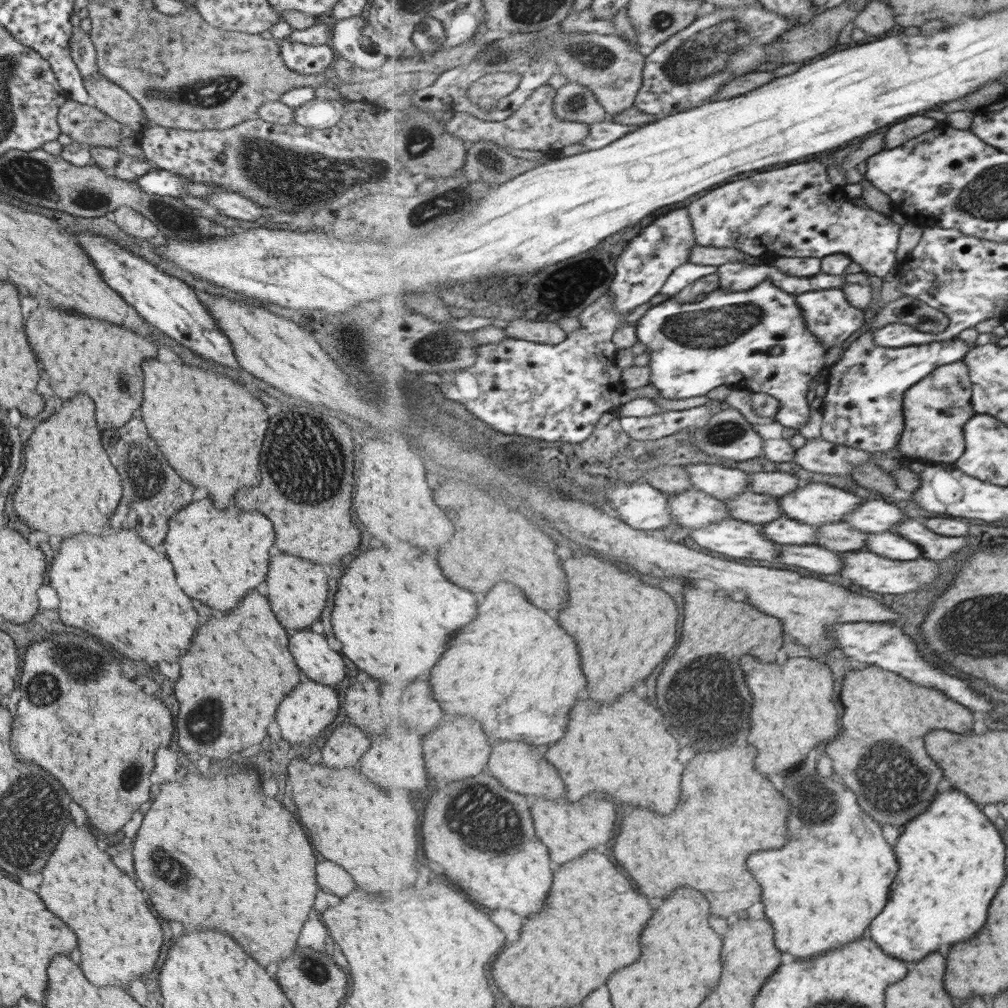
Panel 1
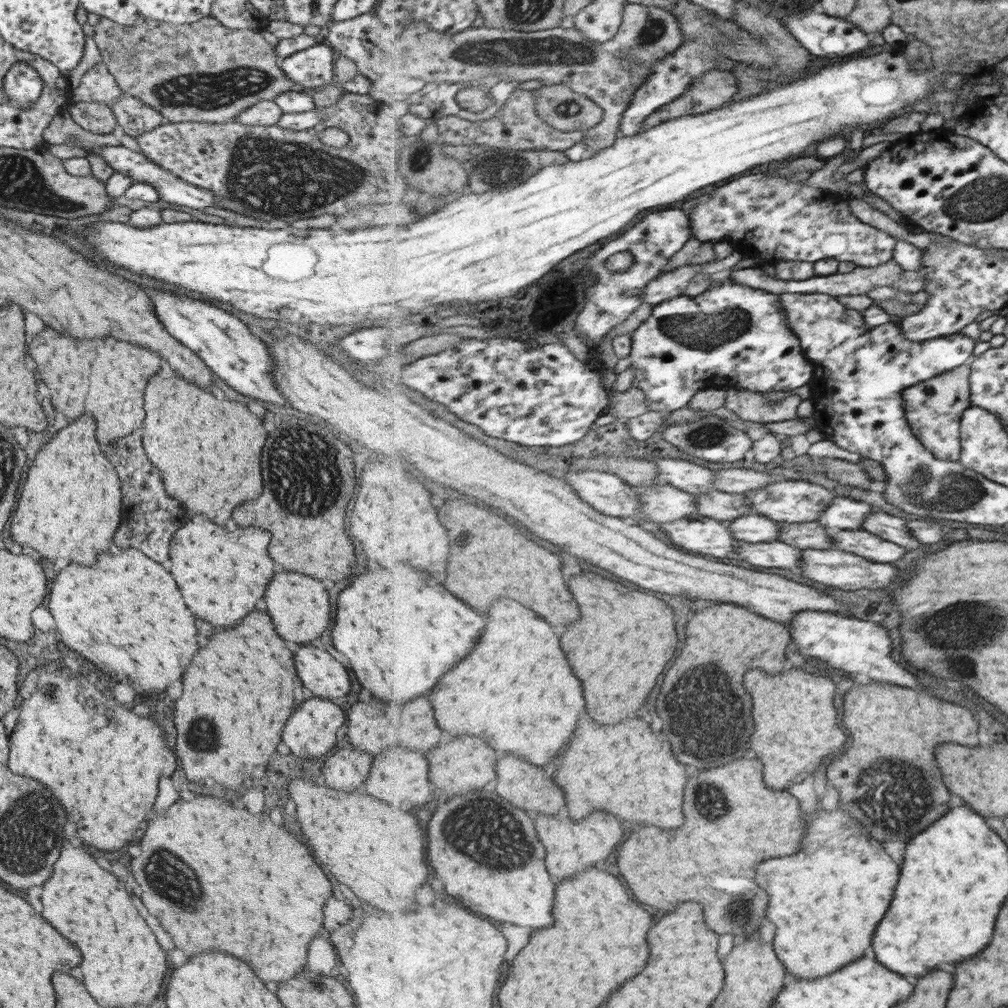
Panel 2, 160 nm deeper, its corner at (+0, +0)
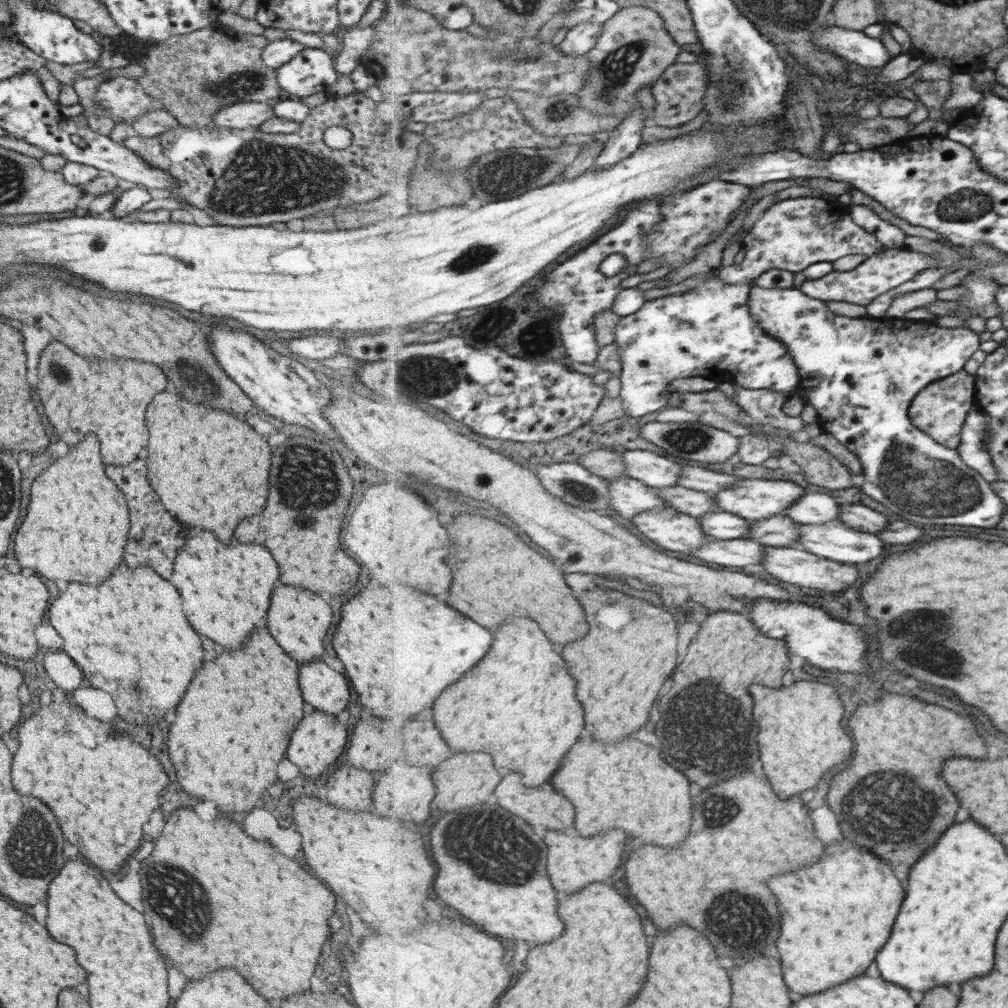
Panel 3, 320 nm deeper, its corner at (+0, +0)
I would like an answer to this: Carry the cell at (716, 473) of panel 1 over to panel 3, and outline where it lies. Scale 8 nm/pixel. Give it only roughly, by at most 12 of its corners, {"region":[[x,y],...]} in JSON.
{"region":[[647,450],[621,453],[627,476],[657,489],[683,466]]}

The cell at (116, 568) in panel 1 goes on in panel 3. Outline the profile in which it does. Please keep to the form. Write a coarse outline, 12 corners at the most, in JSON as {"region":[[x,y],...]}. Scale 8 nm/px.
{"region":[[121,564],[47,618],[129,724],[157,724],[201,666],[179,594]]}

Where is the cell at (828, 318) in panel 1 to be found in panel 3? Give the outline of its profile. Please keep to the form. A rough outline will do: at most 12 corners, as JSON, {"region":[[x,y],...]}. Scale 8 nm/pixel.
{"region":[[750,288],[861,490],[909,522],[995,528],[1006,504],[922,431],[917,393],[979,333],[849,318]]}

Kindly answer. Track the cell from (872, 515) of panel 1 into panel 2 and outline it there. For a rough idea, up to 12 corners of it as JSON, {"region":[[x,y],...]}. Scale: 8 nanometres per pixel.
{"region":[[835,497],[818,521],[831,531],[864,528],[879,510],[851,497]]}

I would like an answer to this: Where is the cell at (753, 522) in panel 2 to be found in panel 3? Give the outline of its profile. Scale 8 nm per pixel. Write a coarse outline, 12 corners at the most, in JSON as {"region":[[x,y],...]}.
{"region":[[715,511],[699,519],[713,539],[747,539],[751,520]]}

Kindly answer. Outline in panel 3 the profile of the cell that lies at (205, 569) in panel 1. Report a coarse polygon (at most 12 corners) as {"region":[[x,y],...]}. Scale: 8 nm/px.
{"region":[[193,532],[169,578],[191,628],[239,650],[277,564]]}

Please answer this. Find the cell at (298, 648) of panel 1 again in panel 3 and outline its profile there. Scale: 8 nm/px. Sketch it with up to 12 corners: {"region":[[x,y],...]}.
{"region":[[323,662],[299,668],[311,708],[336,715],[349,702],[345,678]]}

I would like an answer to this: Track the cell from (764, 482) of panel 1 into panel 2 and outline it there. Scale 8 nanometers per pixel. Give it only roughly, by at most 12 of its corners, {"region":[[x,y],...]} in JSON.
{"region":[[744,467],[716,472],[714,488],[745,494],[773,483],[767,473]]}

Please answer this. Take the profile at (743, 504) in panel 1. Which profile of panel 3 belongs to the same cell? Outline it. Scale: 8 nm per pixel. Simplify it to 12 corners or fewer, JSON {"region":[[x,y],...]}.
{"region":[[658,489],[667,506],[695,518],[721,511],[711,493]]}

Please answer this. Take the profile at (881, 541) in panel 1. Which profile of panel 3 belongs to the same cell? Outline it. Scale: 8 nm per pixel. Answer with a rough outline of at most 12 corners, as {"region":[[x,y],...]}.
{"region":[[839,519],[799,524],[800,548],[851,564],[885,554],[876,534]]}

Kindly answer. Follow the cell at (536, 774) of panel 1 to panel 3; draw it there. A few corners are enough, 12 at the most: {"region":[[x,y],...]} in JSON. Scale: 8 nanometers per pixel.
{"region":[[509,772],[499,804],[533,826],[567,830],[575,806]]}

